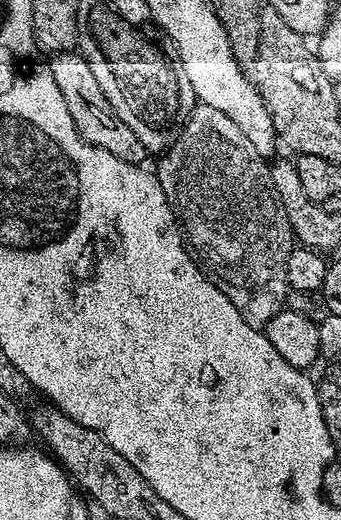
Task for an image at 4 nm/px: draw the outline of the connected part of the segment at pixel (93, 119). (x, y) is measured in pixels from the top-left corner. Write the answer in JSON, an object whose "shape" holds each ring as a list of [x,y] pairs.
{"shape":[[[79,51],[57,52],[47,61],[50,74],[54,74],[54,82],[58,90],[62,90],[62,98],[66,98],[66,110],[70,110],[70,118],[74,118],[74,126],[78,134],[95,148],[110,150],[122,162],[127,164],[143,165],[146,150],[142,142],[138,142],[138,134],[118,118],[114,106],[106,102],[106,94],[102,94],[102,86],[98,86],[93,72],[90,71],[90,62],[86,62]]]}

